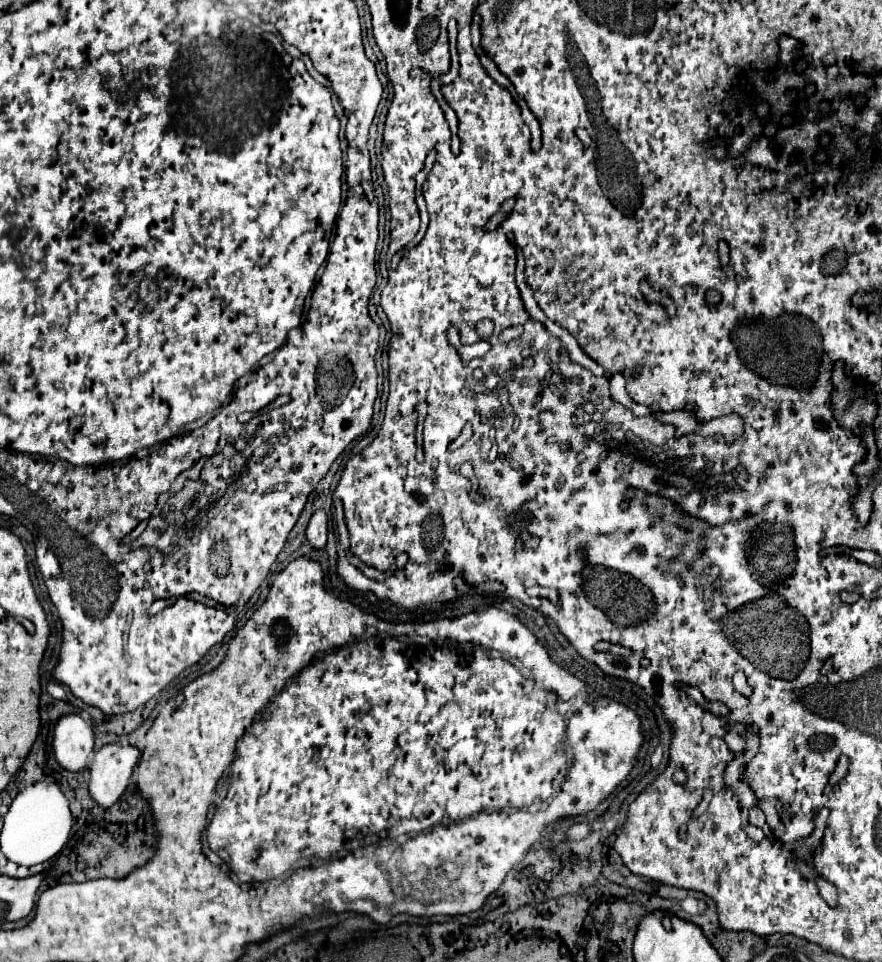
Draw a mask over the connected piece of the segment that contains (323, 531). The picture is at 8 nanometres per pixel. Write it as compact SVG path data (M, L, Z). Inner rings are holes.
M320 508L320 510L316 510L312 514L308 530L306 530L306 536L308 536L308 542L314 548L324 548L326 546L326 538L328 538L328 514L326 514L324 508Z

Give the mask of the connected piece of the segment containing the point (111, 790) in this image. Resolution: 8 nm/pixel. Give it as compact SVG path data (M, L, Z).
M106 744L92 754L90 796L98 806L110 808L124 794L140 752L132 746Z

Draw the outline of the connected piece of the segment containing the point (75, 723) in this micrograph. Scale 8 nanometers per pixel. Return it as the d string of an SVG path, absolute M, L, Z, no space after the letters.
M78 714L62 716L54 732L54 756L62 768L80 772L88 766L90 754L94 752L92 724Z

